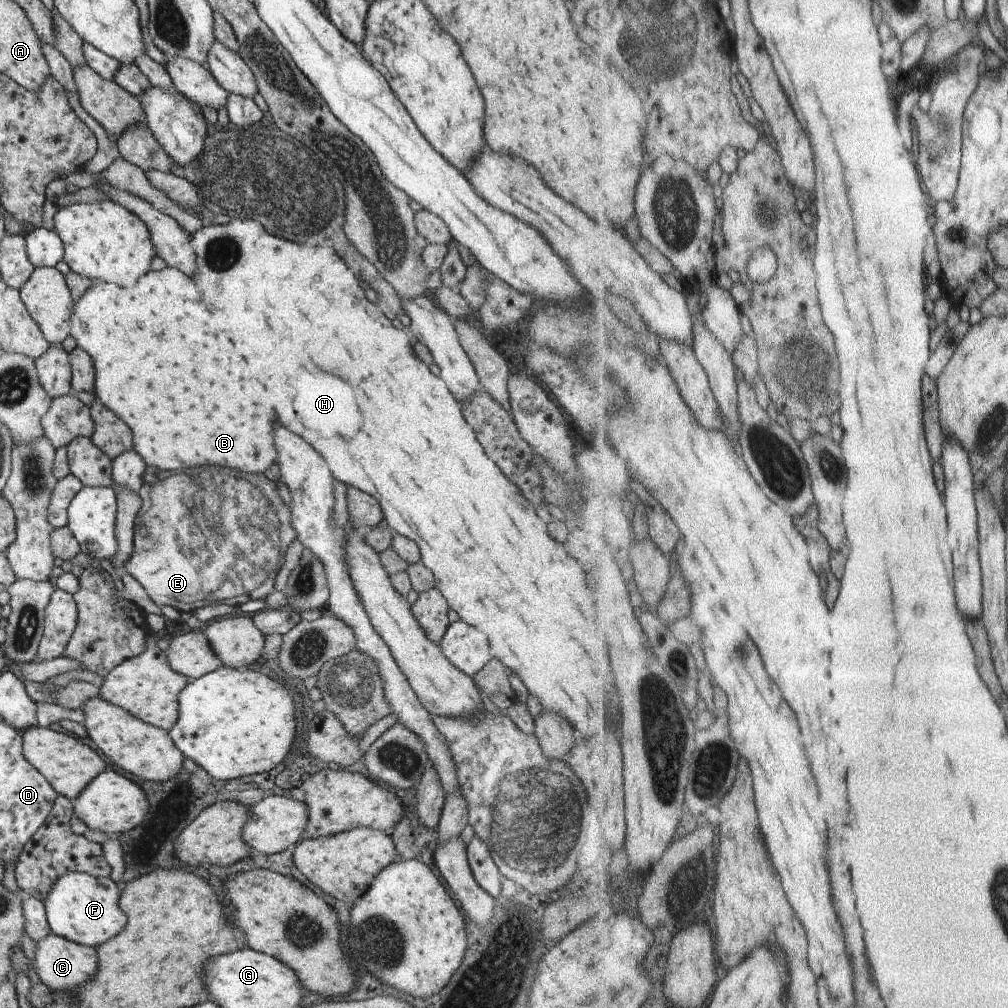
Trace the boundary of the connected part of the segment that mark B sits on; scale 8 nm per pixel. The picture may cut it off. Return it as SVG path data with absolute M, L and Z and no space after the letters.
M168 267L151 270L131 287L96 281L72 309L69 336L92 358L96 372L93 393L128 424L133 432L132 448L147 466L172 472L220 464L255 475L276 460L274 418L278 414L274 412L274 398L260 382L262 376L250 368L234 345L232 348L230 338L218 330L191 277Z

